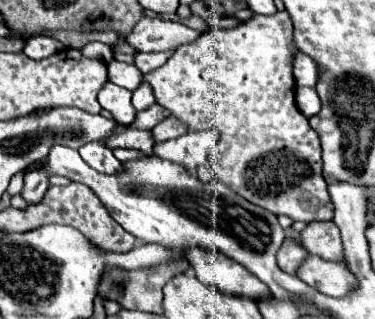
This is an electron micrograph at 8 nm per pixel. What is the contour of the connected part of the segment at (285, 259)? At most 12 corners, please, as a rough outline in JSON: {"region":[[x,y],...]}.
{"region":[[289,239],[277,253],[277,265],[295,275],[307,259],[305,249]]}

